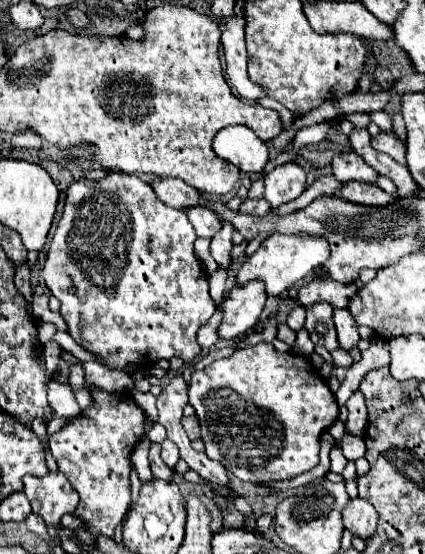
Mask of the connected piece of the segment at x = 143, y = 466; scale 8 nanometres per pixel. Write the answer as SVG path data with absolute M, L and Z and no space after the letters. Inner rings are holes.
M143 438L143 440L135 446L135 452L133 452L133 456L131 456L131 462L133 462L133 466L135 466L137 476L139 476L141 482L153 480L153 474L151 474L151 468L149 468L149 460L147 460L149 444L151 444L151 442L149 442L147 438Z

